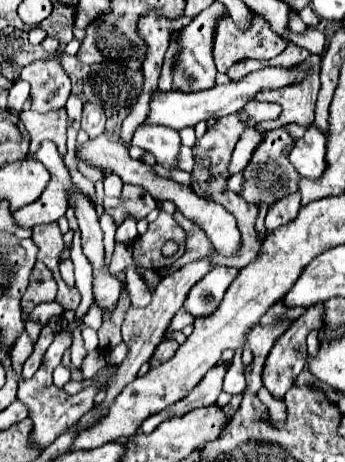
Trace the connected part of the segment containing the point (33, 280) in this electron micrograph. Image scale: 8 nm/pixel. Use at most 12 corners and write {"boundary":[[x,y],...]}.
{"boundary":[[37,261],[21,301],[27,315],[35,305],[53,301],[52,271]]}

